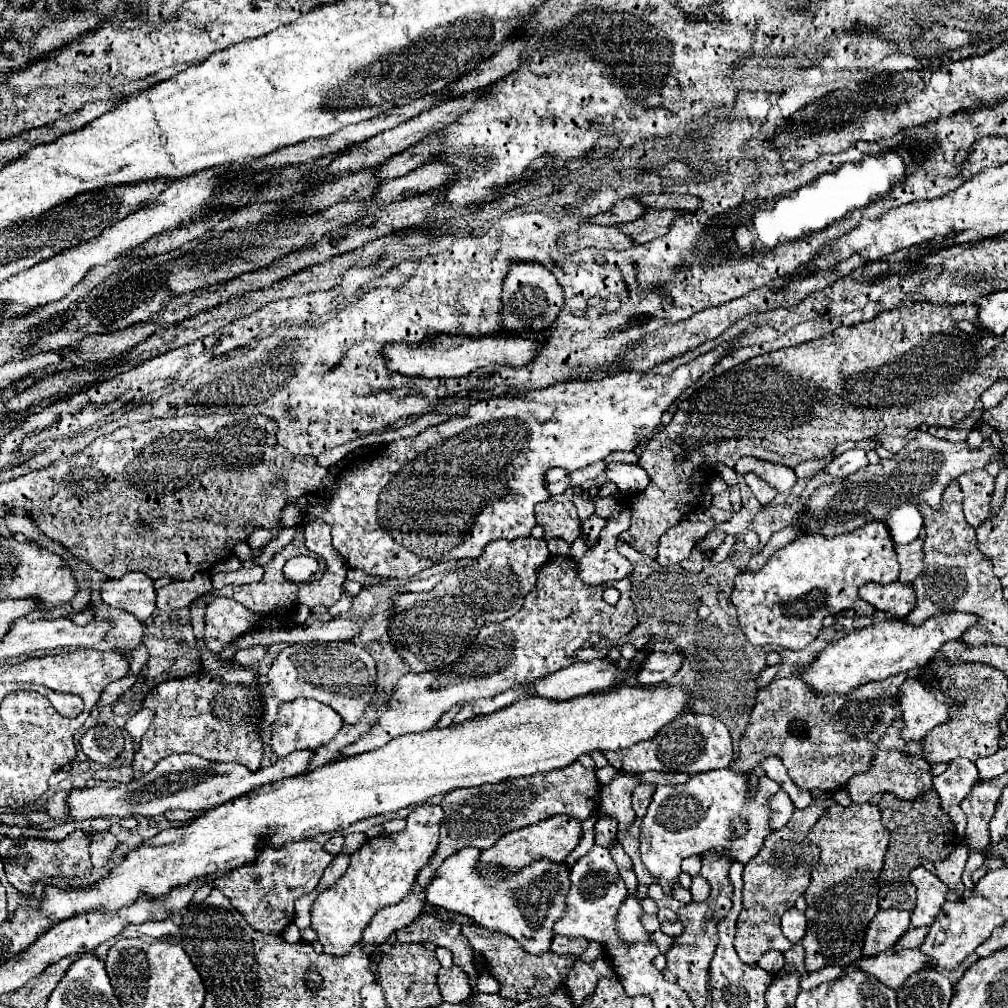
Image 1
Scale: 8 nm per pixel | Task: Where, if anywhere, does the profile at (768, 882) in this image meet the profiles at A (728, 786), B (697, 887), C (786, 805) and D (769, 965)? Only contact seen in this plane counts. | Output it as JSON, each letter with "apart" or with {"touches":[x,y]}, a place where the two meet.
{"A":{"touches":[760,848]},"B":"apart","C":{"touches":[786,823]},"D":{"touches":[766,951]}}

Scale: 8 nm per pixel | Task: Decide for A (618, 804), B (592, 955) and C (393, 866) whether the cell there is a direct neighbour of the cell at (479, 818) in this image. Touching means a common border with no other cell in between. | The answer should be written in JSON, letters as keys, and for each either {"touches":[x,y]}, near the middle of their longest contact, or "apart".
{"A":{"touches":[600,796]},"B":"apart","C":{"touches":[438,844]}}

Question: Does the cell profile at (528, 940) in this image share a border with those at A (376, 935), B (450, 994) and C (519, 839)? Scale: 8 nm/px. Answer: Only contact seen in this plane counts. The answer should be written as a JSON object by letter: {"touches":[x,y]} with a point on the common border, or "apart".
{"A":{"touches":[424,898]},"B":"apart","C":{"touches":[524,867]}}

